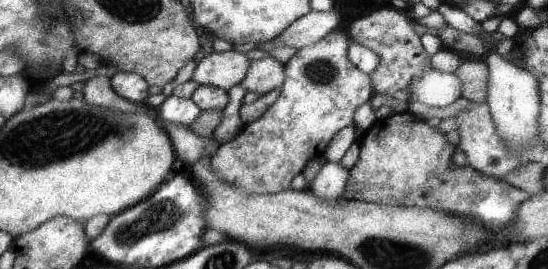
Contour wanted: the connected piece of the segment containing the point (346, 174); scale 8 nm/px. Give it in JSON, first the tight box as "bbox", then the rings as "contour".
{"bbox":[309,161,350,198],"contour":[[[327,161],[310,182],[309,190],[321,198],[333,198],[350,178],[350,165],[344,161]]]}

